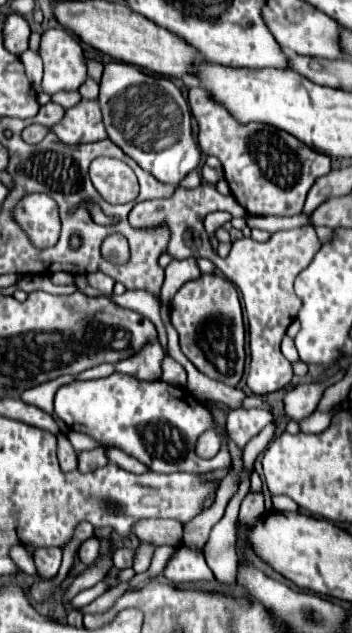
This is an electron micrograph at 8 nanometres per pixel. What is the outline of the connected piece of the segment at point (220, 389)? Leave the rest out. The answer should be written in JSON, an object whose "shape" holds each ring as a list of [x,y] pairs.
{"shape":[[[166,322],[166,330],[168,330],[168,354],[176,362],[180,362],[184,366],[184,370],[188,372],[188,382],[186,382],[188,392],[194,394],[198,400],[218,400],[218,402],[228,404],[232,410],[240,408],[240,402],[244,400],[244,392],[240,388],[226,386],[218,380],[212,380],[212,378],[204,376],[202,372],[198,372],[194,368],[194,364],[182,354],[180,346],[178,346],[178,334],[170,326],[170,322]]]}

